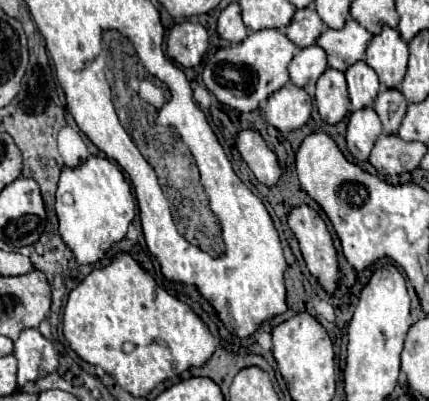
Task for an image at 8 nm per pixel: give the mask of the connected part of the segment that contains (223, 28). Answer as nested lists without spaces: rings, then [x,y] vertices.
[[[231,3],[227,5],[217,21],[217,33],[231,43],[239,43],[247,37],[247,27],[241,21],[241,7],[239,3]]]

